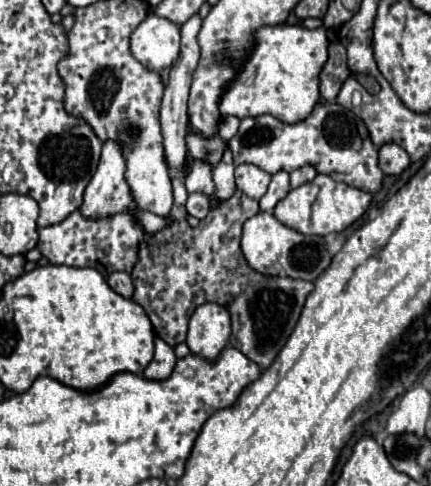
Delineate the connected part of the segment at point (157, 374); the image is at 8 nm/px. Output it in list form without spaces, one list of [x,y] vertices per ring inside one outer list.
[[[156,339],[154,345],[156,345],[154,359],[144,369],[144,377],[146,379],[166,379],[170,375],[170,371],[174,369],[174,363],[176,363],[174,349],[168,343],[164,343],[162,339]]]

